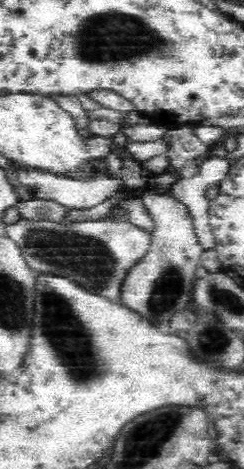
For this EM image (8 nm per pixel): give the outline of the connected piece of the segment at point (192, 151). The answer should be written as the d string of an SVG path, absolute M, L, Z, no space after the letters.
M180 125L166 128L162 135L162 142L166 143L168 159L174 167L187 165L195 157L204 157L211 154L212 146L206 144L197 136L195 125Z

